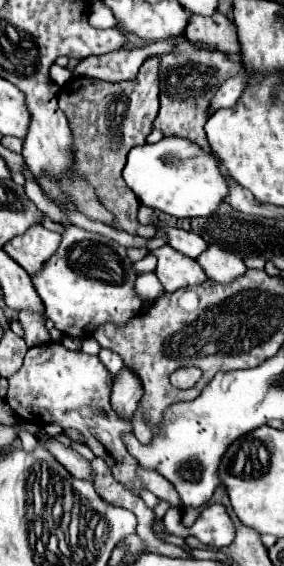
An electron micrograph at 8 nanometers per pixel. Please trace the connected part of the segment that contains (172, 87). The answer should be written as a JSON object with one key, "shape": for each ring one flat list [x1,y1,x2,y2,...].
{"shape":[[181,41,175,51,159,55,161,57,161,109,155,119,155,127,161,129,167,137,187,137,199,143,205,151,209,151,209,143,205,137,205,123,207,123,207,107,211,97,215,95,217,87,223,85,225,79,241,73,241,61,233,61,229,55,221,51,209,51,193,45,191,41]]}

